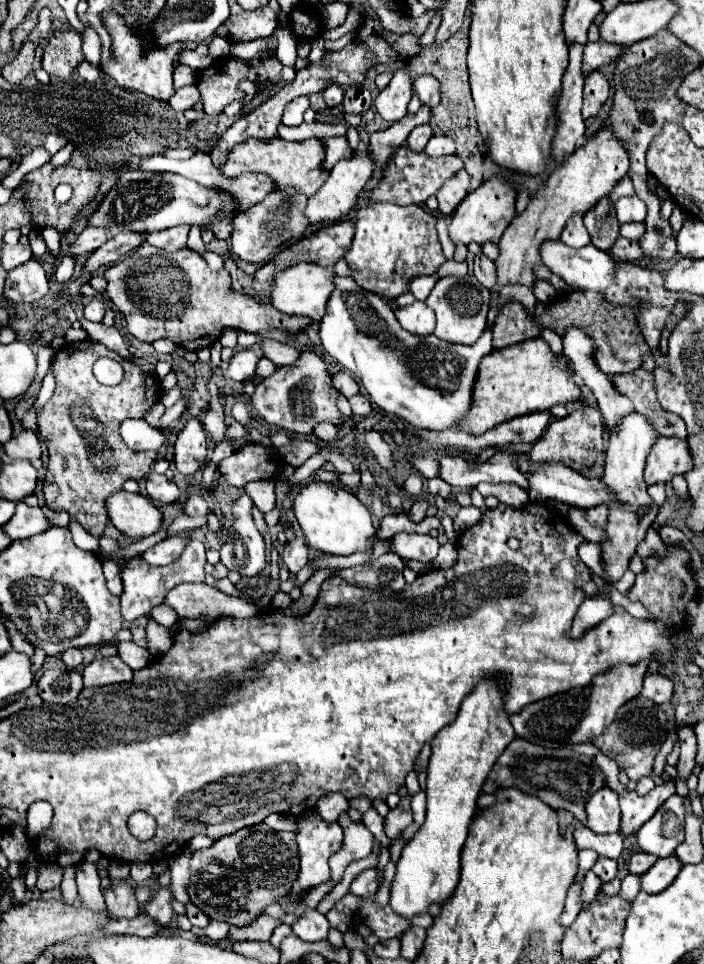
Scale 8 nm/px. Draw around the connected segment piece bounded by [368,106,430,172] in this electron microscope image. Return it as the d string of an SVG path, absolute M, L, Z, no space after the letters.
M420 106L420 110L414 116L404 116L402 120L394 122L390 128L380 130L370 134L370 144L368 144L368 156L374 162L374 172L382 172L386 166L388 158L396 152L396 148L402 146L402 142L408 138L410 130L418 124L430 122L430 108Z

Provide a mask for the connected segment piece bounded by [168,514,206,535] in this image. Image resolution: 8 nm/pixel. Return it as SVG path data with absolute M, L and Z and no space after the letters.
M186 514L178 516L168 528L170 535L184 532L186 528L199 528L206 525L204 517L190 517Z

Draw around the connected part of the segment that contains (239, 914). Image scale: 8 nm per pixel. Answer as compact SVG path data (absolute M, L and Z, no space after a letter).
M256 824L250 828L242 828L234 834L222 836L216 840L214 846L194 852L190 862L190 900L194 906L204 910L210 918L224 920L234 926L246 926L250 924L266 906L270 906L278 896L284 896L292 882L298 876L298 848L296 838L292 832L278 832L270 826Z

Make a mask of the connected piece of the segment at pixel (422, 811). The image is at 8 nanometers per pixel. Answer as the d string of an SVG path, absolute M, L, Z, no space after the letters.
M418 792L412 796L410 800L412 804L412 814L414 814L414 822L422 824L424 822L424 816L426 816L426 794L424 792Z

